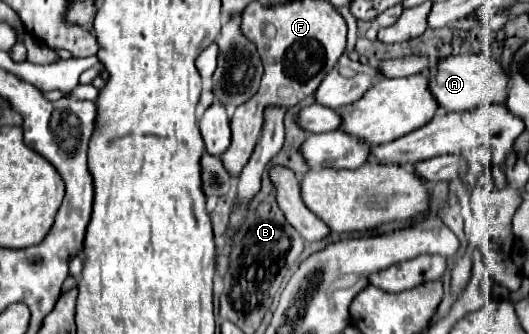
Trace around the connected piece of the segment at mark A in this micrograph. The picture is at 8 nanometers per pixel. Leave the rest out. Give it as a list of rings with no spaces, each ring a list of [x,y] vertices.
[[[458,55],[458,57],[442,57],[430,69],[422,73],[428,79],[428,89],[450,113],[472,111],[482,103],[504,103],[506,89],[508,89],[508,75],[500,67],[498,61],[486,55]]]

